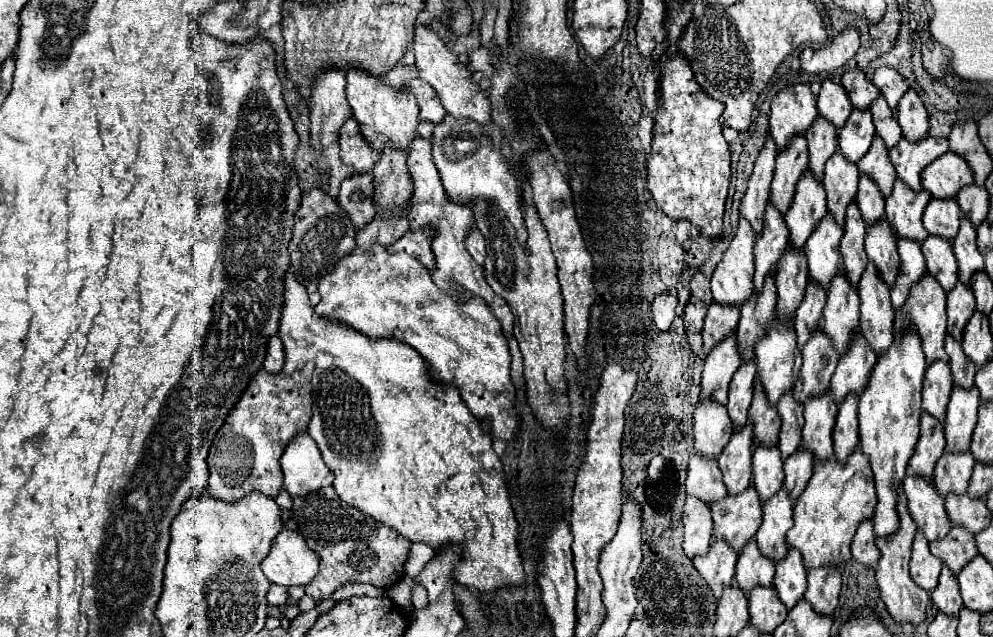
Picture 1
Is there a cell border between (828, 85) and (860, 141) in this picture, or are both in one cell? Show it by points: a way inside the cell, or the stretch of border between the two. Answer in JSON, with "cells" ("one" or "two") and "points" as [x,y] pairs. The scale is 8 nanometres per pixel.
{"cells":"two","points":[[839,129],[842,129],[844,127],[844,124],[846,123],[848,116],[852,113],[852,110],[855,107]]}

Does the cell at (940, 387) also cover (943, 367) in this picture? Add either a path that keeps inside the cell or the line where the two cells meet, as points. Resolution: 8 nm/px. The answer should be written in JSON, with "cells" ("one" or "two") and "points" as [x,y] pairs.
{"cells":"one","points":[[943,378]]}

